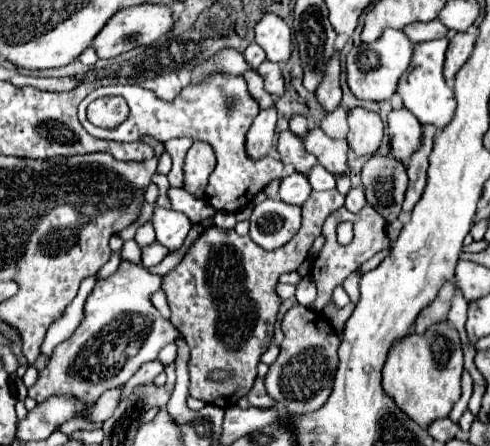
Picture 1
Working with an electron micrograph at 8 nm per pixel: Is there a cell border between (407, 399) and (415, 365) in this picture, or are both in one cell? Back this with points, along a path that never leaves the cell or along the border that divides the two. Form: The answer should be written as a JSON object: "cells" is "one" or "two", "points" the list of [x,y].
{"cells":"one","points":[[411,382]]}

